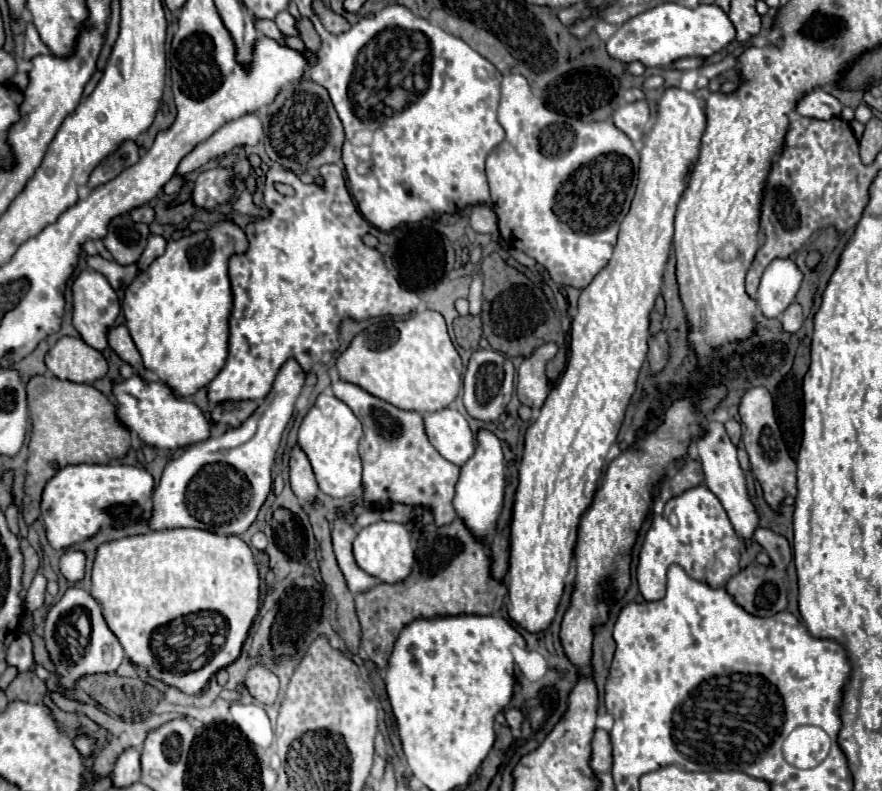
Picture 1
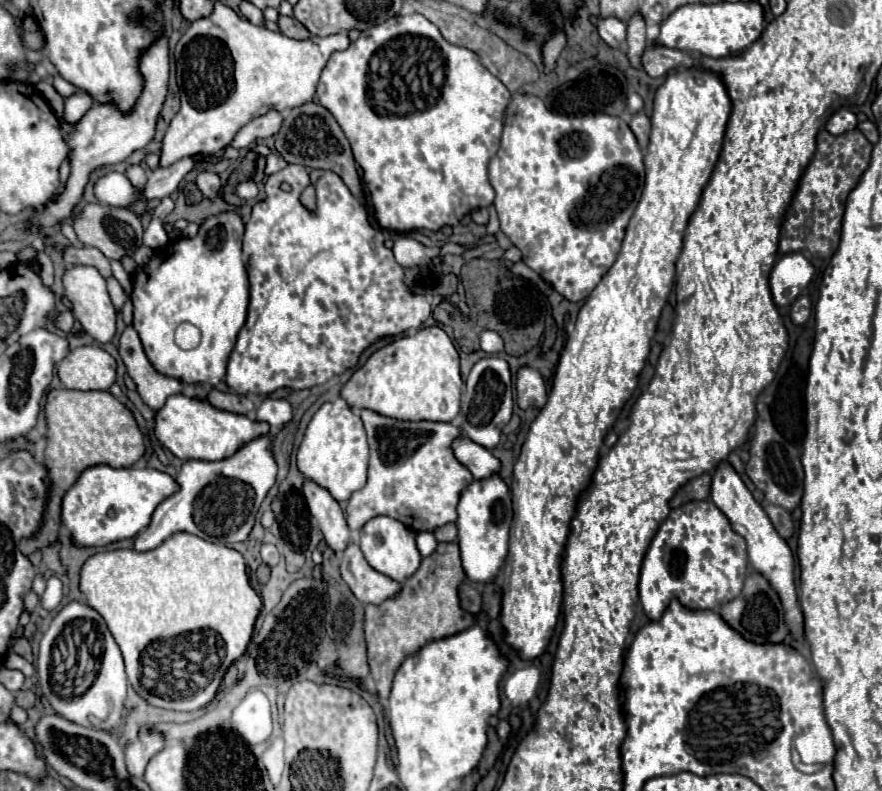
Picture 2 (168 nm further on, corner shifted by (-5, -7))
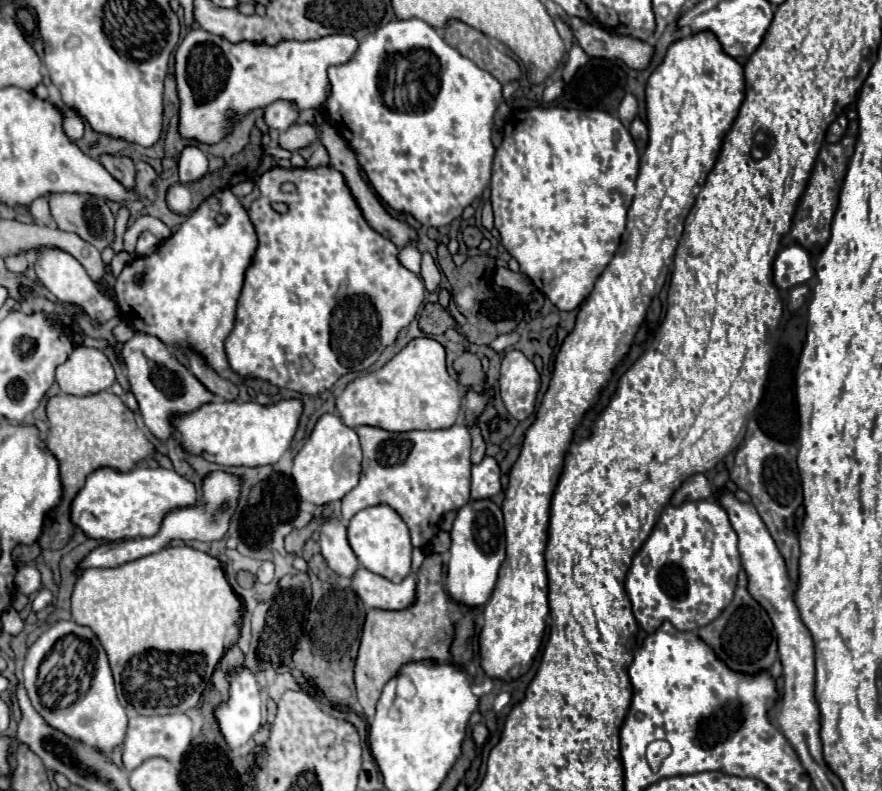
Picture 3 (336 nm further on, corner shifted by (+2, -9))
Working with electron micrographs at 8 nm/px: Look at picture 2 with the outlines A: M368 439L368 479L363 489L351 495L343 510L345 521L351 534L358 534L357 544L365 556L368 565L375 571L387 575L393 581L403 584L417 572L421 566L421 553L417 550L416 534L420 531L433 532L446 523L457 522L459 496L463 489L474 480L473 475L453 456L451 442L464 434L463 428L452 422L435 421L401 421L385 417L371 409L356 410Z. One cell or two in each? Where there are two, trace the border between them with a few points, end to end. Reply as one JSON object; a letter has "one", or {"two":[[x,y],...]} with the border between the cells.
{"A":{"two":[[416,533],[400,520],[382,515],[372,517],[359,530],[358,534]]}}

